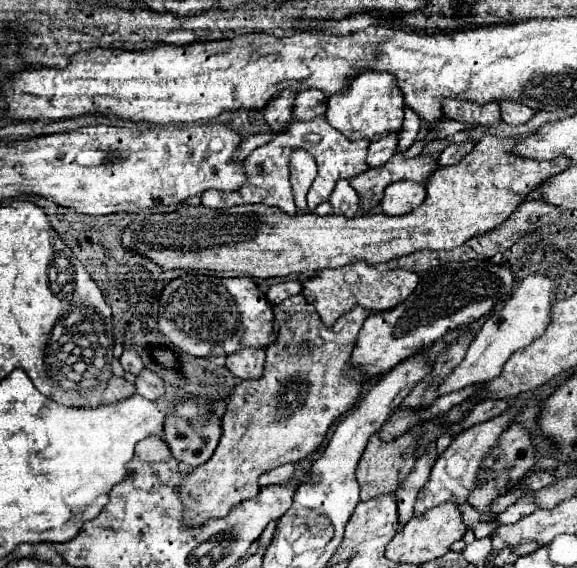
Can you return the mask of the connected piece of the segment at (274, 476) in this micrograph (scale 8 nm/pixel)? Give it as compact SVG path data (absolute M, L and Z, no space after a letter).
M286 463L286 465L280 465L268 473L264 473L264 477L260 477L260 487L266 487L266 485L284 485L292 479L296 471L296 463Z

